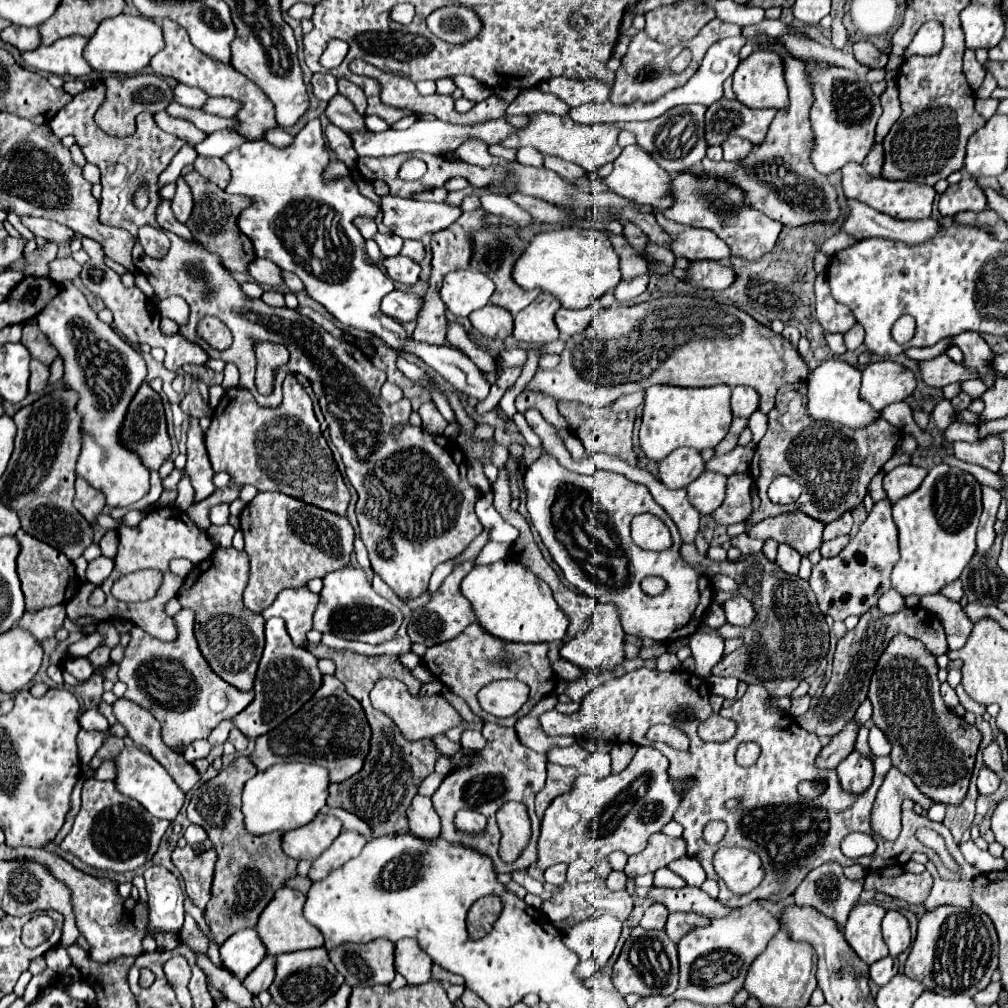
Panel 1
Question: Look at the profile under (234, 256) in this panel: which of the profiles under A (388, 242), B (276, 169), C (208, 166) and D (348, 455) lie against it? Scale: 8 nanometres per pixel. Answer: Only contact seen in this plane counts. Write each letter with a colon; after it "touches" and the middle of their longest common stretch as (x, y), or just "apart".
A: apart
B: touches (243, 232)
C: touches (209, 179)
D: touches (213, 254)

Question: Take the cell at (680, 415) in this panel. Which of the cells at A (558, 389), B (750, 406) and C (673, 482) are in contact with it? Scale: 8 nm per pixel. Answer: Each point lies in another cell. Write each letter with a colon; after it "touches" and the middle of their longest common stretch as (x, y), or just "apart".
A: touches (689, 386)
B: touches (729, 404)
C: touches (678, 448)

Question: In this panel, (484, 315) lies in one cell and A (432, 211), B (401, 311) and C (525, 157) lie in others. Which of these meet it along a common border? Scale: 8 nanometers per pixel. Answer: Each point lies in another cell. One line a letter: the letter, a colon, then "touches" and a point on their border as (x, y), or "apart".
A: apart
B: apart
C: apart

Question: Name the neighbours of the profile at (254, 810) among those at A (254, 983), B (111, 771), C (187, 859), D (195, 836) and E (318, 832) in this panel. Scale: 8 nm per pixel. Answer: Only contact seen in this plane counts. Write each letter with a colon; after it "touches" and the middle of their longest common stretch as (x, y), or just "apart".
A: apart
B: apart
C: apart
D: apart
E: touches (303, 825)

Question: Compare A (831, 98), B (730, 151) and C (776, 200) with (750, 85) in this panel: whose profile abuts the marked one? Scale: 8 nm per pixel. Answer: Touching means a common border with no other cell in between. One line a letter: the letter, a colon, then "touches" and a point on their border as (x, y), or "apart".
A: apart
B: apart
C: touches (783, 73)

